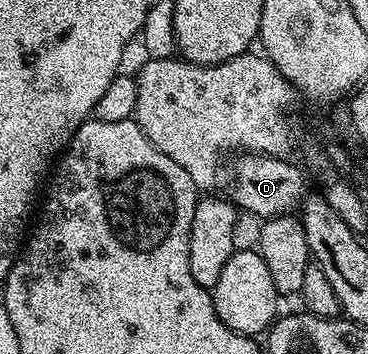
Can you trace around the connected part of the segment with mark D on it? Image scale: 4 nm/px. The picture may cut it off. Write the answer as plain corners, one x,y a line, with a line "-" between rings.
239,153
234,156
235,159
235,176
232,177
231,183
235,188
229,192
229,198
236,208
252,211
253,214
259,215
260,220
272,219
274,215
290,215
300,210
303,198
309,194
307,187
308,172
297,162
290,163
290,158
280,157
278,155
257,155
254,153

